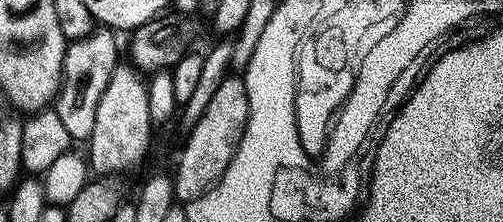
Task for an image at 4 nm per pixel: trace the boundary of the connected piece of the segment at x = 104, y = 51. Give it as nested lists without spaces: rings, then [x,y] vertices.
[[[107,26],[97,27],[89,36],[71,41],[64,49],[62,79],[54,97],[54,111],[62,118],[62,126],[70,130],[73,141],[84,142],[94,130],[94,117],[98,114],[98,102],[102,102],[102,90],[110,82],[116,69],[117,33]]]

